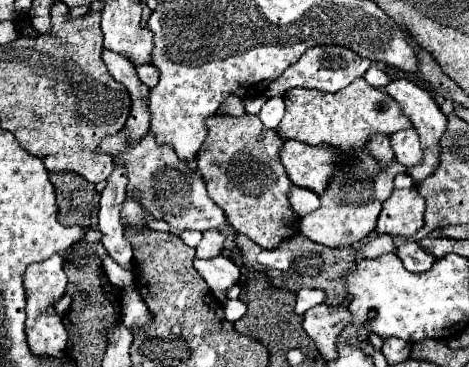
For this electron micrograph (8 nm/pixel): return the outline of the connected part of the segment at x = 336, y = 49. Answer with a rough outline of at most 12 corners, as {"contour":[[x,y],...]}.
{"contour":[[340,45],[310,47],[268,87],[326,93],[348,87],[372,65]]}

